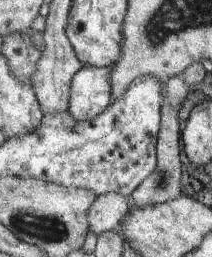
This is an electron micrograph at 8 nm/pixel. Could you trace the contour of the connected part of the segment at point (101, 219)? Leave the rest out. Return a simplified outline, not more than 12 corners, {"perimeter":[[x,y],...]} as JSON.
{"perimeter":[[124,194],[99,195],[90,208],[97,236],[119,230],[131,209]]}

